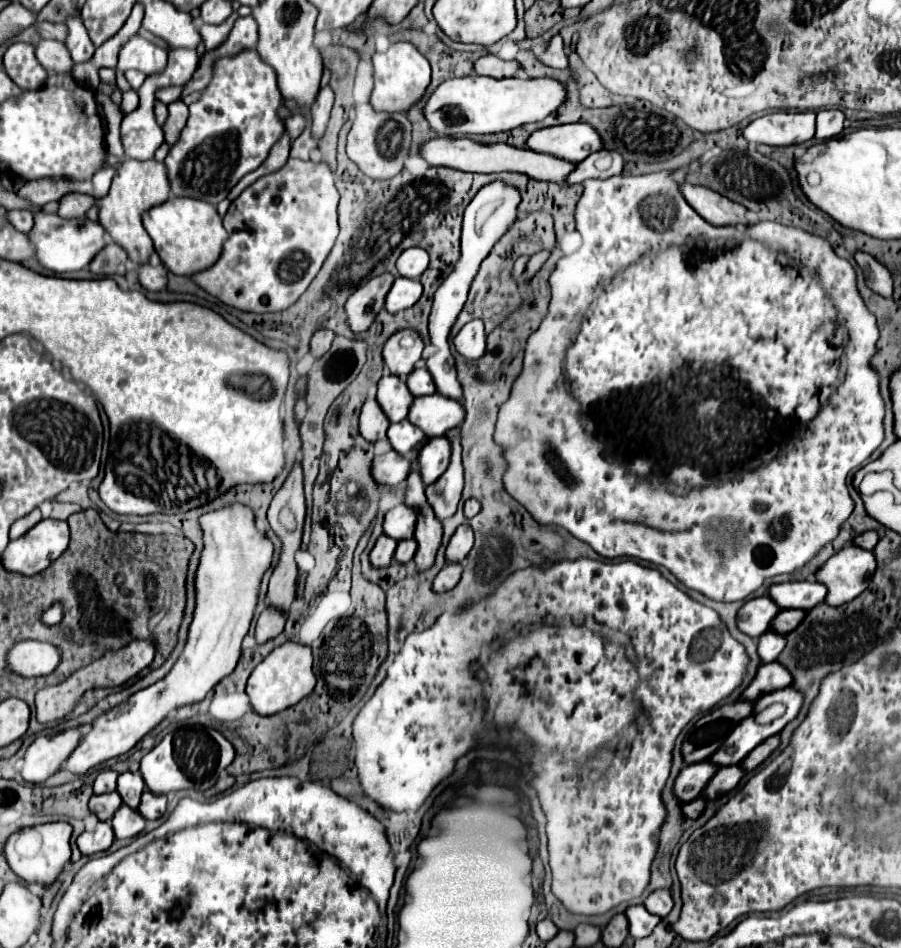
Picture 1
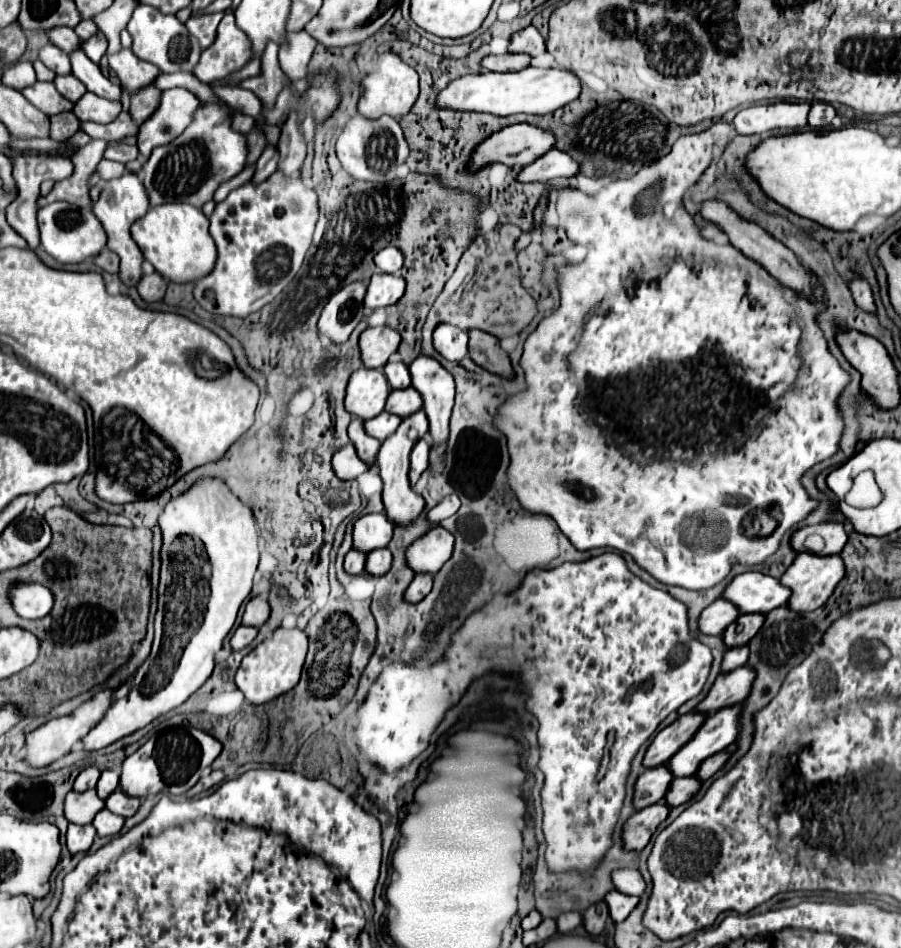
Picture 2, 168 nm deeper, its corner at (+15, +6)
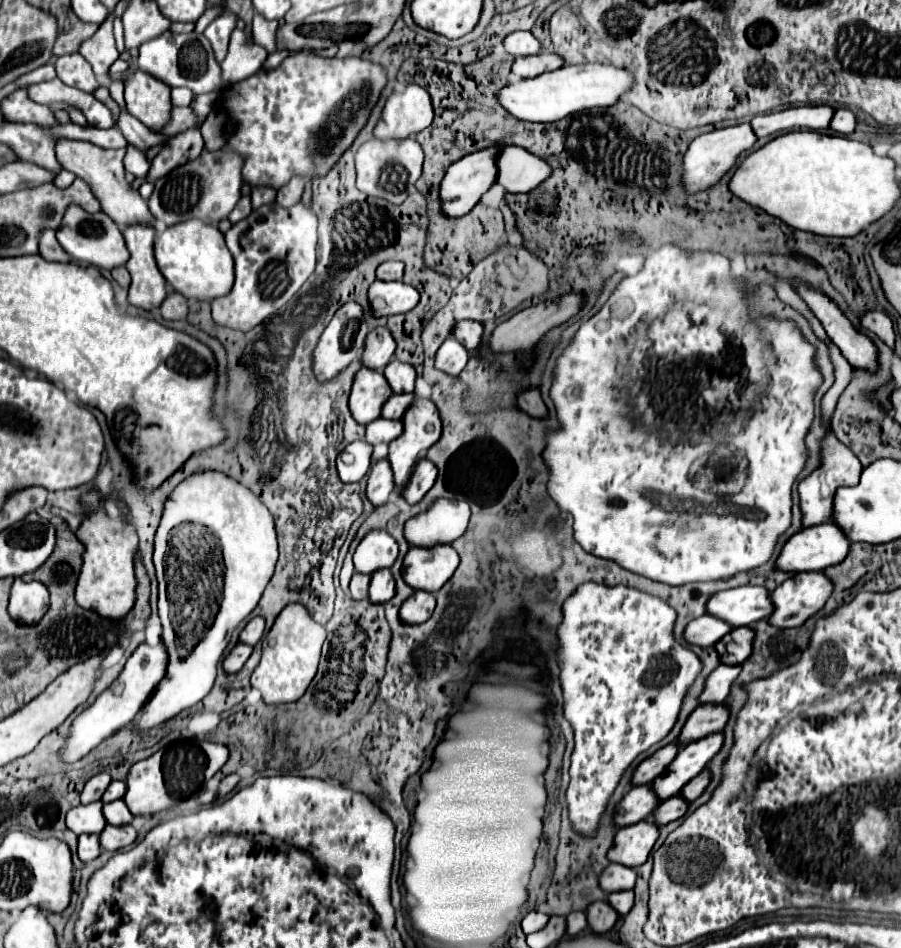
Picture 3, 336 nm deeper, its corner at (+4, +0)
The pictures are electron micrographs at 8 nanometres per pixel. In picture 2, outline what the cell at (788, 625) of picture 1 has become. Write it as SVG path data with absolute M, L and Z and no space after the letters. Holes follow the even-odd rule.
M759 613L739 615L739 619L735 619L735 623L731 623L721 635L725 647L733 649L733 647L747 645L749 639L759 631L761 623L763 623L763 615L759 615Z

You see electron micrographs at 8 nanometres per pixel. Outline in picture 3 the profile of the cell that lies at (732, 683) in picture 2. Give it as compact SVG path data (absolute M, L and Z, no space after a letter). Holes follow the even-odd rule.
M726 703L698 705L694 709L694 713L688 717L688 721L686 721L686 725L678 737L678 743L686 745L686 743L702 739L710 733L722 731L728 723L728 717L730 717L730 711L728 711Z

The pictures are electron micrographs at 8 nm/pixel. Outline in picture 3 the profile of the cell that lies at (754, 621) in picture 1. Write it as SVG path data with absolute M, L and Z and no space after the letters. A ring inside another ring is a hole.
M704 615L704 617L698 617L688 623L684 637L692 645L710 647L710 645L716 645L730 631L732 631L732 627L726 621L720 621L718 617Z

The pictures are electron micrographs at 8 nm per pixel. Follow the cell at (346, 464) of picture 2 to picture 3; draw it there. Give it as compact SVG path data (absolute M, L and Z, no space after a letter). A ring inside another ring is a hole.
M366 441L350 443L336 459L338 475L344 483L358 483L370 471L370 457L372 445Z

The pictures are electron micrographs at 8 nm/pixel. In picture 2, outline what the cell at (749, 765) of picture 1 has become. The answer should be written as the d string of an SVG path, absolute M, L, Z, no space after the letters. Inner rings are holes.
M721 751L721 753L715 753L715 755L707 757L707 759L703 759L703 763L699 765L695 777L697 777L699 781L709 779L711 775L715 775L715 773L725 765L727 759L729 759L729 751Z

